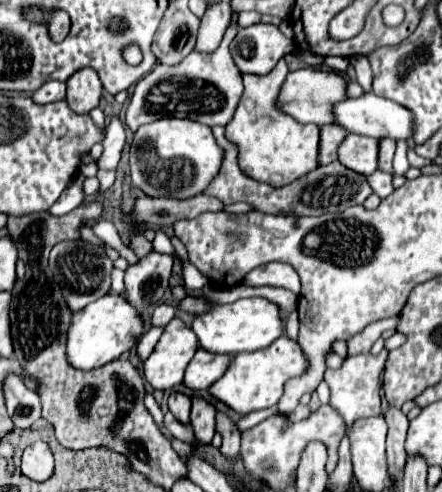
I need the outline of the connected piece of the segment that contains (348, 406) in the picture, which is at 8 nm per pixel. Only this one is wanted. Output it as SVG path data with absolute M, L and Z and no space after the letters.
M383 349L377 355L365 353L365 355L347 357L343 367L337 369L337 371L327 369L325 383L331 389L329 405L343 417L347 429L351 429L353 423L363 419L363 417L381 415L381 387L383 387L383 371L385 371L387 357L389 357L389 351Z

